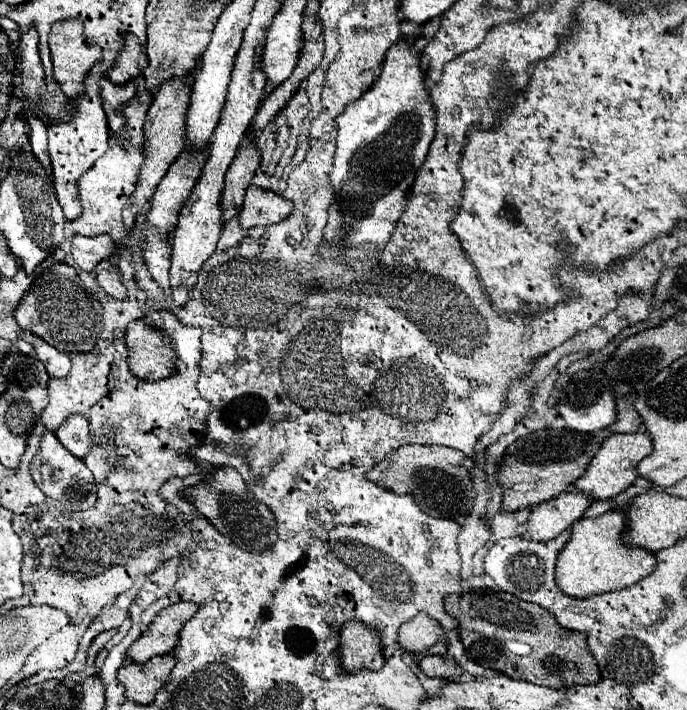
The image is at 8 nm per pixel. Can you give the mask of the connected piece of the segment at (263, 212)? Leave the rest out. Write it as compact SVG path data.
M249 186L245 194L243 208L239 212L239 222L243 228L269 226L285 220L293 210L293 202L279 196L273 190L259 186Z

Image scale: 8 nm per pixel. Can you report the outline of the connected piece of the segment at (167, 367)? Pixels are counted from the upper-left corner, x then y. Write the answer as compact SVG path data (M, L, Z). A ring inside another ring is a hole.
M137 320L129 324L125 340L129 348L129 366L137 378L155 382L177 370L179 356L165 330Z

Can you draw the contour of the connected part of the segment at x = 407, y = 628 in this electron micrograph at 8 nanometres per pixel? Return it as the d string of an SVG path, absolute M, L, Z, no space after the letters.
M421 612L411 622L405 622L399 628L399 644L413 654L441 654L445 656L449 648L449 634L441 628L441 624Z

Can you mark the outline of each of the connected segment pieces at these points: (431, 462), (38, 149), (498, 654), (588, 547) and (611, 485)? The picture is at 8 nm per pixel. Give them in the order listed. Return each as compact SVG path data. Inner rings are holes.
M411 444L393 450L379 466L367 472L367 478L395 494L411 494L417 506L431 516L455 520L459 516L467 516L473 510L473 500L477 496L475 488L471 486L473 468L475 462L459 450Z
M37 114L29 116L29 126L31 126L31 148L35 158L43 164L45 170L51 170L51 160L49 160L49 152L47 152L47 126L39 120Z
M467 592L465 596L449 596L447 598L447 612L459 620L459 638L465 646L465 654L469 660L503 672L515 680L525 680L537 686L547 688L569 688L579 684L595 684L601 680L601 672L597 666L595 656L587 648L587 634L585 632L573 632L563 628L555 618L551 618L551 612L541 608L533 602L523 602L507 592Z
M625 508L609 510L595 518L581 518L573 524L571 540L559 552L557 560L557 584L559 588L575 598L593 596L599 592L613 592L625 586L639 582L655 570L655 556L649 550L639 546L629 546L623 540L623 532L627 530L627 514Z
M647 432L613 434L613 436L609 436L603 442L603 446L599 448L599 452L591 460L587 472L573 486L575 486L575 490L581 490L581 492L587 492L587 494L595 496L595 500L615 498L617 496L617 464L637 464L647 454L651 454L651 450L653 450L653 444L651 444L651 436Z

